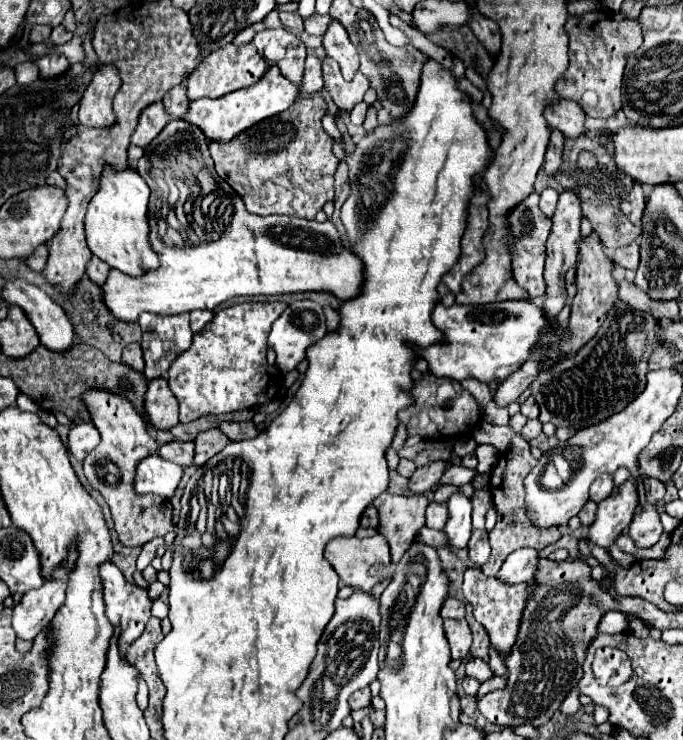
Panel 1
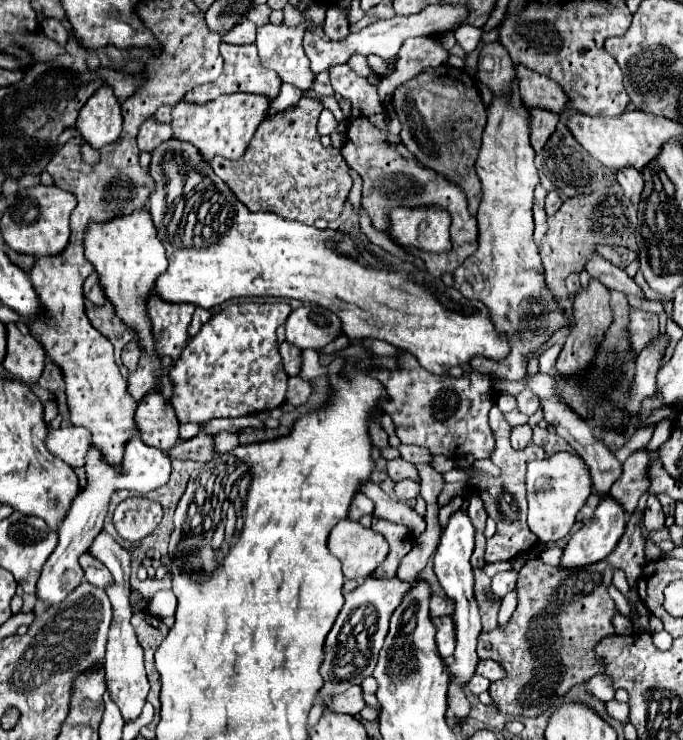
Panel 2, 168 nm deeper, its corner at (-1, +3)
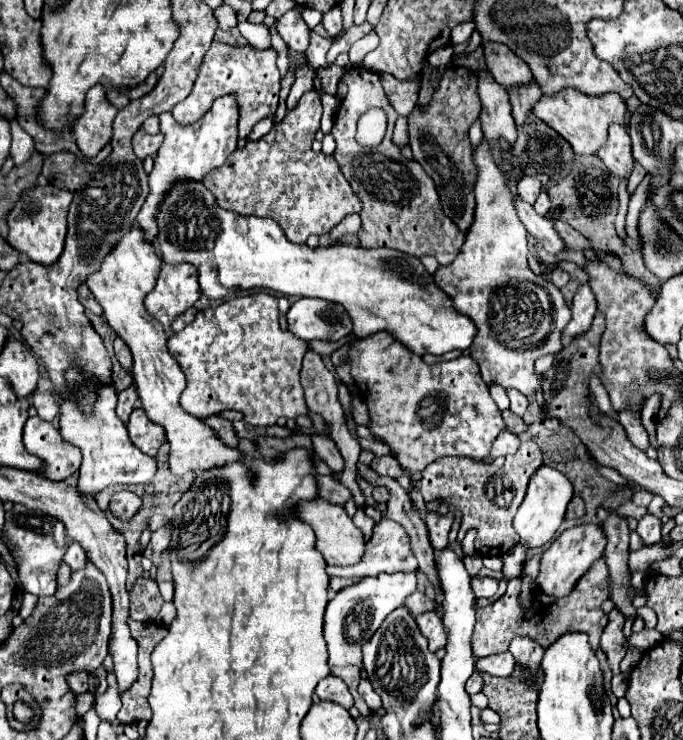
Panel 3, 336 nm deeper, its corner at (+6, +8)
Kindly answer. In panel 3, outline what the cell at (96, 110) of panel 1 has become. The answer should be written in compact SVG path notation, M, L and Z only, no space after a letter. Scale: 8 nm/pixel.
M93 86L83 104L83 114L75 118L73 122L73 134L79 150L93 158L99 154L103 146L109 144L111 140L111 124L117 114L117 108L107 100L105 88L103 86Z

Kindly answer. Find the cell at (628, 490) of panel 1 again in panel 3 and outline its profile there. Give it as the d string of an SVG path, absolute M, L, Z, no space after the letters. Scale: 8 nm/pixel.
M581 524L577 528L563 530L541 556L537 588L555 598L567 596L573 590L575 582L587 572L587 568L591 568L591 564L603 556L605 544L607 544L607 538L603 536L603 528L597 524Z

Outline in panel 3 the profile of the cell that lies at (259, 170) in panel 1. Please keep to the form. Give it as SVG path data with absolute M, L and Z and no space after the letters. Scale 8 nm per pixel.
M317 92L301 96L293 110L287 110L269 134L257 142L247 142L223 166L213 168L203 184L215 194L217 204L237 214L269 216L277 220L285 236L295 244L305 244L311 234L327 234L347 214L359 212L361 202L353 194L333 154L315 154L311 142L321 120L321 100Z

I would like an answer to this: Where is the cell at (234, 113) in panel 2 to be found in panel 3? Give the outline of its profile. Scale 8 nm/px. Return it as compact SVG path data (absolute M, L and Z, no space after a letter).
M227 94L227 96L221 96L219 100L215 100L211 110L195 124L181 126L171 112L159 114L159 121L160 131L165 134L165 140L157 152L155 166L149 174L151 192L149 192L141 212L137 214L137 224L143 228L149 242L155 242L155 236L157 236L155 214L157 214L159 202L163 200L163 196L171 188L171 184L177 180L203 180L203 176L209 170L221 166L237 150L239 136L235 134L235 130L237 130L237 122L239 122L239 104L237 104L235 96Z

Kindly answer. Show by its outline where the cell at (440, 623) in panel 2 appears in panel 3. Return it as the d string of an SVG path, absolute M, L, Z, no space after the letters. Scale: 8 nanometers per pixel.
M433 610L433 612L425 612L425 614L419 614L417 618L417 626L419 630L427 636L429 640L429 650L435 652L439 648L445 648L445 630L443 630L443 624L441 624L441 618L439 614Z

